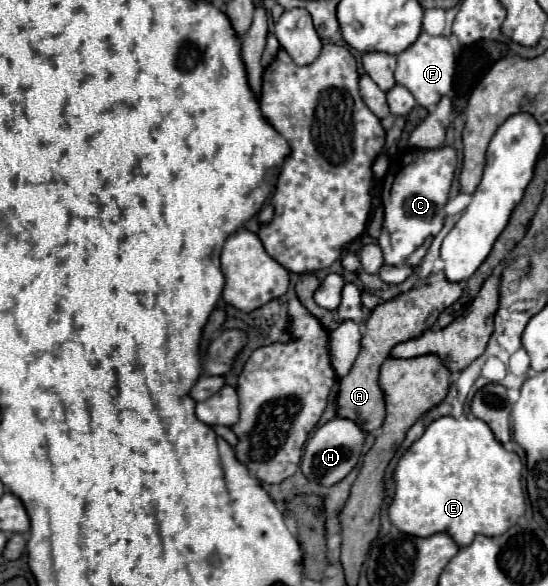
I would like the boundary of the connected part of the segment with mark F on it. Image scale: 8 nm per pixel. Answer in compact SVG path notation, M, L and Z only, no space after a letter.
M425 32L419 34L419 38L397 56L397 70L395 80L397 84L409 88L413 92L415 100L423 108L431 108L441 100L441 96L449 94L453 86L453 72L455 72L455 52L449 44L449 38L445 36L429 36Z

